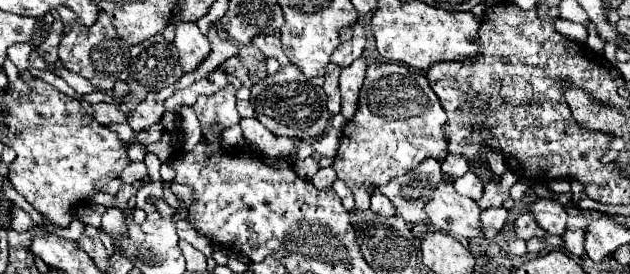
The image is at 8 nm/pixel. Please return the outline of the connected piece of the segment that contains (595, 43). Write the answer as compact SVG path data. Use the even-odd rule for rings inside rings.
M587 23L589 29L589 39L587 39L587 47L591 47L593 51L603 51L603 39L599 39L599 33L595 31L593 23Z

